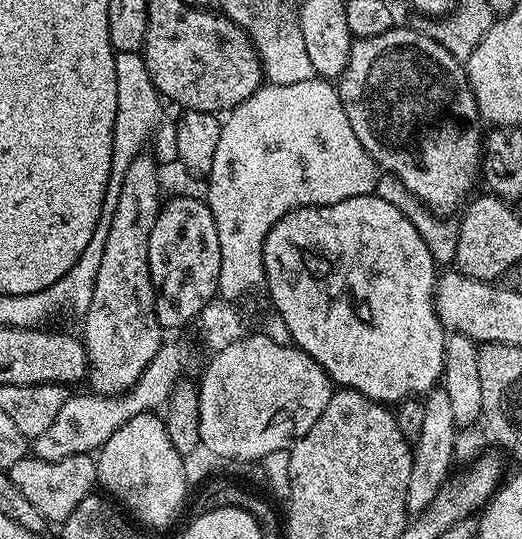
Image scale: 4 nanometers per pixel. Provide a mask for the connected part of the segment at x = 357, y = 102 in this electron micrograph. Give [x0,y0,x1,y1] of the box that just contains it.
[338,27,482,215]

